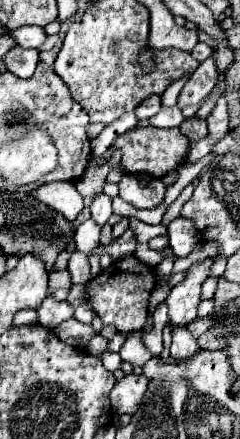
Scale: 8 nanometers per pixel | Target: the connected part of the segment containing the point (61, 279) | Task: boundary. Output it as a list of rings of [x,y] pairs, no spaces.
[[[67,270],[54,271],[49,274],[49,295],[51,295],[56,289],[66,288],[70,289],[72,281],[70,274]]]

